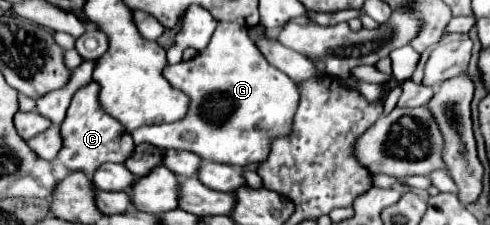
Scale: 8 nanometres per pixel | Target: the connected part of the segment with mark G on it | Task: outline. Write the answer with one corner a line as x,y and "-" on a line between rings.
219,22
205,50
193,60
165,68
165,78
175,90
191,98
189,114
173,124
145,126
135,130
135,144
153,144
163,150
189,150
203,160
247,166
259,164
269,156
273,138
289,134
293,114
297,112
299,88
281,70
273,68
261,50
251,42
241,24

